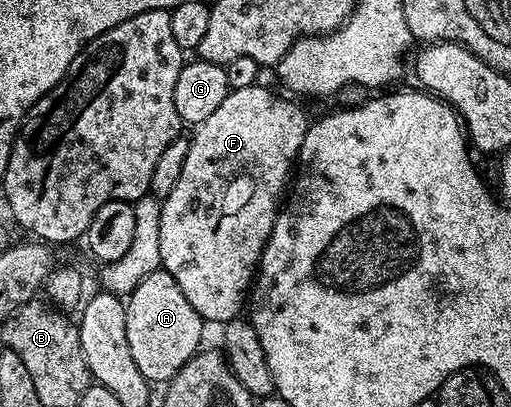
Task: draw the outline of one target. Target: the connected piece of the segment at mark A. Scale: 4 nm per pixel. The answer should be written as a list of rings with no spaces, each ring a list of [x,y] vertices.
[[[160,267],[145,275],[141,283],[126,298],[125,335],[129,335],[129,352],[133,355],[141,375],[152,383],[166,383],[177,371],[200,352],[203,341],[203,316],[193,311],[193,303],[185,299],[185,291],[177,287],[177,279]]]

